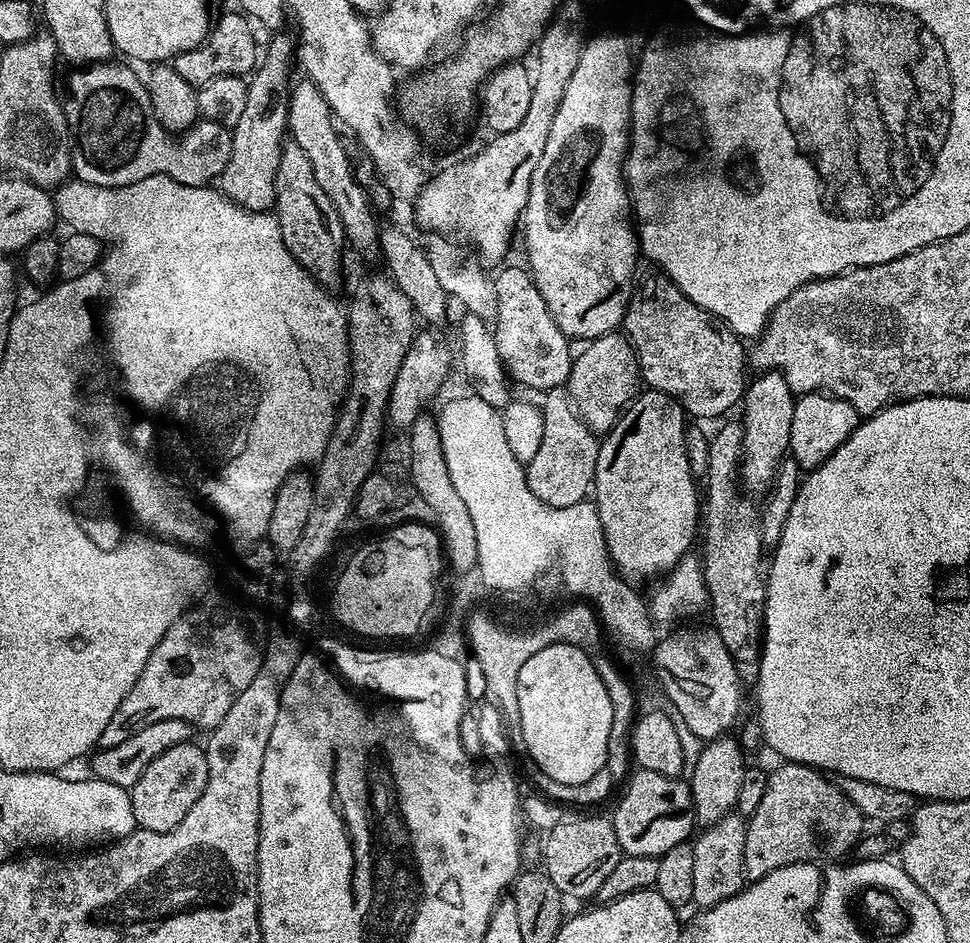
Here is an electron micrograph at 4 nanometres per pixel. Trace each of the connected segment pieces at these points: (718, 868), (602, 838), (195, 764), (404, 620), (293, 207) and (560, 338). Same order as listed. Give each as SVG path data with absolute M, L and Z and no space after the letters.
M729 814L718 822L707 825L700 837L695 837L694 850L694 894L692 904L703 910L718 906L718 902L726 902L740 889L745 887L746 873L744 871L744 851L746 850L745 817L739 814Z
M579 815L573 822L559 823L547 831L543 871L561 895L572 898L595 897L604 880L613 872L622 853L609 817Z
M196 742L170 746L166 754L158 754L146 770L142 770L142 778L130 789L132 809L137 829L145 828L151 832L174 830L182 818L190 811L190 806L202 798L202 790L206 790L208 781L208 763L201 745Z
M400 524L393 530L392 536L384 536L381 540L372 540L362 545L349 558L336 584L336 593L332 596L332 608L336 611L337 622L360 636L414 635L424 615L432 608L440 562L442 564L441 538L435 527L427 528L424 524Z
M288 142L281 150L281 162L278 165L276 180L276 199L274 205L274 215L282 230L282 242L286 242L286 250L300 263L318 283L325 288L335 289L335 284L340 280L340 255L346 249L344 239L344 227L338 218L338 210L326 198L326 193L322 191L322 186L318 186L318 178L314 178L314 166L310 166L310 158L306 158L306 150L302 146Z
M527 267L503 268L494 276L498 290L494 333L504 371L515 383L517 380L522 387L533 388L539 394L547 394L553 388L564 388L568 376L570 380L574 372L574 351L570 337L549 314L546 302L542 302L542 294L538 294L538 286Z

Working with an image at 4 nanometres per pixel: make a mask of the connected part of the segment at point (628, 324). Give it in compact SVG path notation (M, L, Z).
M663 274L648 276L639 281L628 302L622 325L623 335L627 336L636 354L636 367L641 381L644 380L653 392L665 392L684 407L689 417L697 416L700 420L712 420L715 416L724 416L732 407L744 399L746 379L746 344L733 332L732 327L722 318L712 316L702 306L690 302L682 290Z

